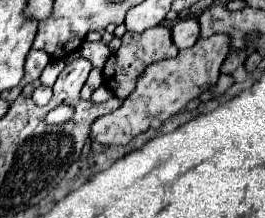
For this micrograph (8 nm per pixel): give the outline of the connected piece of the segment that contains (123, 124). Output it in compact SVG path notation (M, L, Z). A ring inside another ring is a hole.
M213 35L207 39L199 39L193 47L179 51L177 57L153 63L137 81L135 91L125 99L125 103L109 113L99 117L91 127L91 139L107 145L127 145L133 137L147 131L153 117L159 121L169 119L179 113L191 99L199 97L203 91L213 87L219 79L221 65L227 59L231 49L229 35Z

